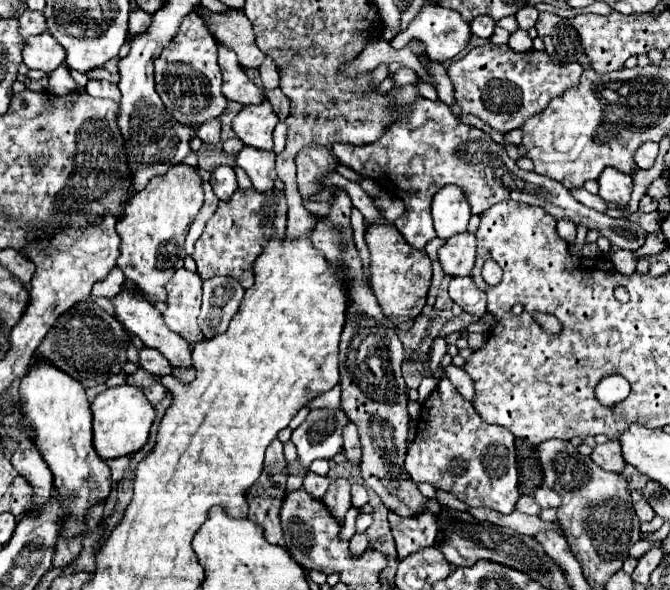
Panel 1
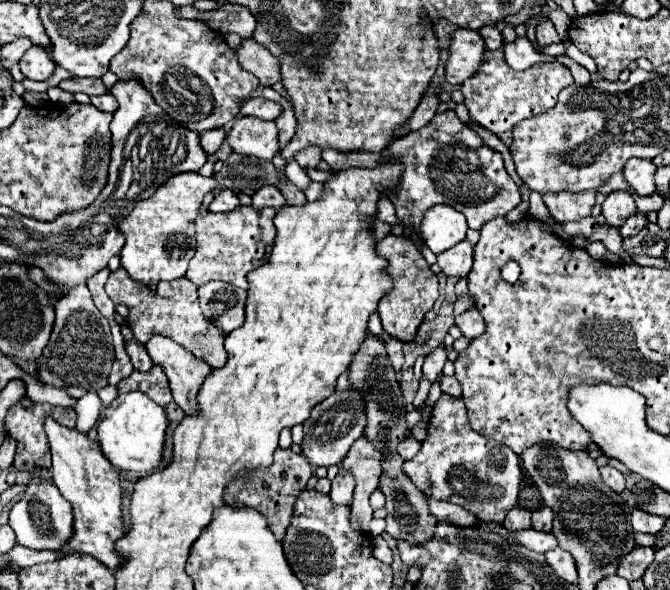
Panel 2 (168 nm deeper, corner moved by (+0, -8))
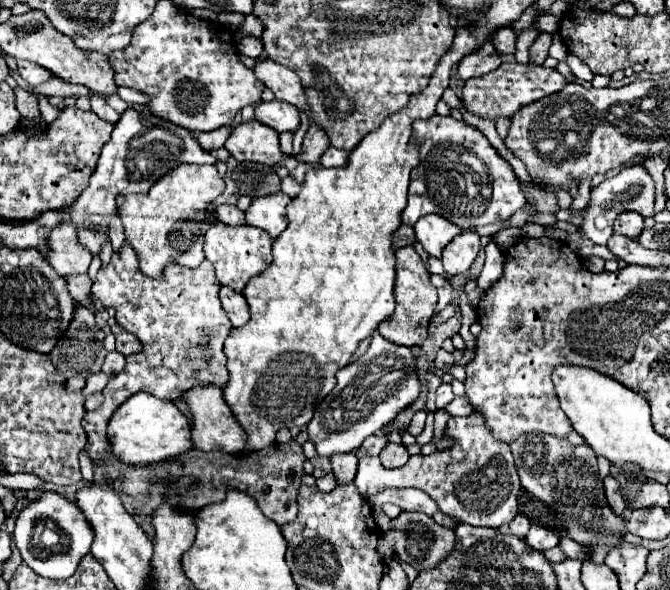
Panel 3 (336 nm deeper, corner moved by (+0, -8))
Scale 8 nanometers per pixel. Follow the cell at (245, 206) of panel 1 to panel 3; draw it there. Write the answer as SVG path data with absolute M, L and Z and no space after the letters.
M218 222L206 232L204 254L206 254L206 260L210 260L214 264L218 282L222 286L230 286L236 292L242 292L252 276L264 272L270 266L270 262L272 262L272 242L274 242L272 236L262 228L254 228L254 226L248 226L248 224L230 226L230 224Z

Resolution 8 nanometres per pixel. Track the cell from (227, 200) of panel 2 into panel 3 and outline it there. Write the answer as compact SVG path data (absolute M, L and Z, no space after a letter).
M220 204L216 208L216 216L220 222L226 222L226 224L244 224L244 212L232 204Z

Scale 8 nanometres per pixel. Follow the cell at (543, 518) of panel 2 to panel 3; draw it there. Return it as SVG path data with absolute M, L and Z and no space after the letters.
M532 524L528 536L524 538L528 542L528 546L536 548L536 550L546 550L546 548L554 548L558 544L558 536L554 530L544 528L540 524Z

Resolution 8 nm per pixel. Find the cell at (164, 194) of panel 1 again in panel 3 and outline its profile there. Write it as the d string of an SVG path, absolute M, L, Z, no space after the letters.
M182 164L170 174L162 176L148 194L118 196L120 218L126 230L126 242L132 246L140 260L142 274L150 278L162 276L166 264L180 264L198 268L204 260L204 210L212 200L224 192L226 184L214 166Z

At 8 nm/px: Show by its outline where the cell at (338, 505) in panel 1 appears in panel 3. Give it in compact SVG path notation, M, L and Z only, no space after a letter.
M354 452L332 456L330 462L332 462L332 474L334 474L338 486L346 486L346 484L354 482L356 468L358 468L358 458L354 456Z

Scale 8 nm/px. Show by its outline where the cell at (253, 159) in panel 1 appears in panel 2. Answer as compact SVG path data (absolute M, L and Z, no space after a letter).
M270 186L260 188L260 190L252 196L252 208L256 208L256 210L268 208L268 206L274 208L274 210L280 210L284 204L286 204L286 200L282 200L280 192L278 192L276 188L270 188Z

